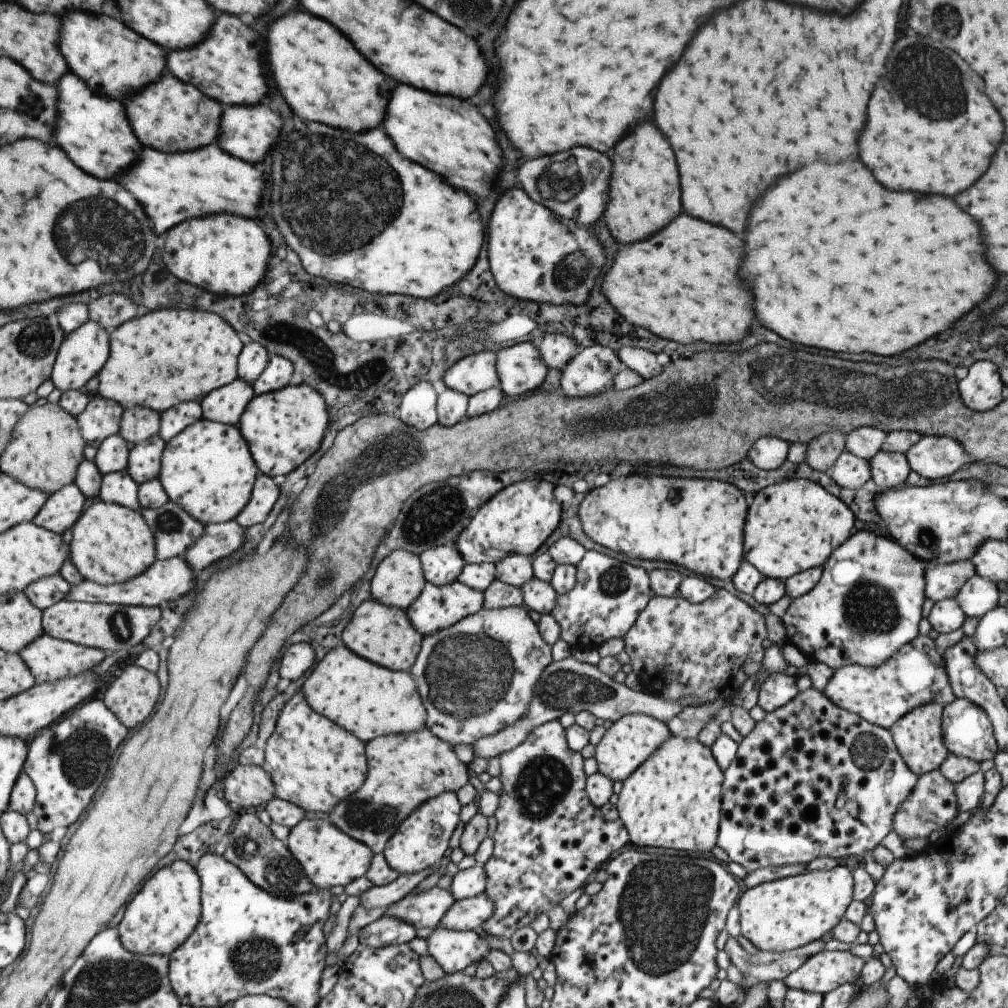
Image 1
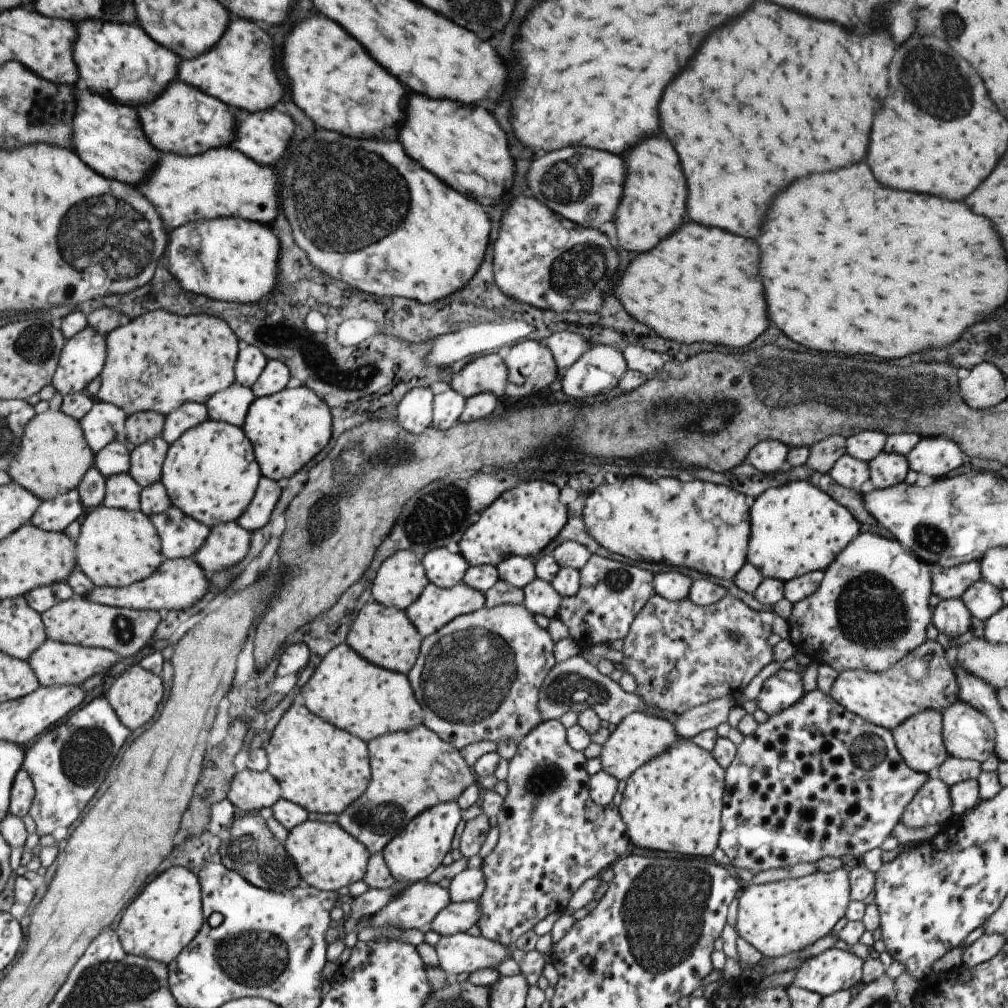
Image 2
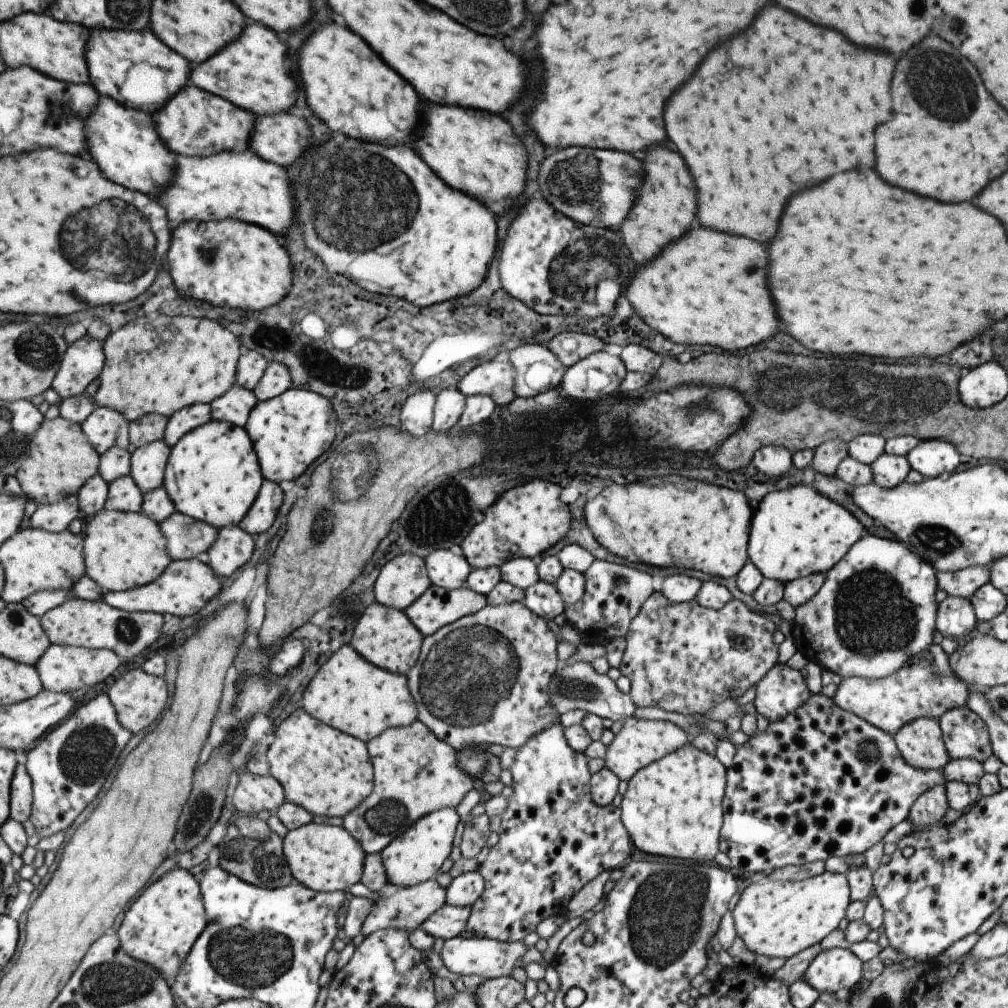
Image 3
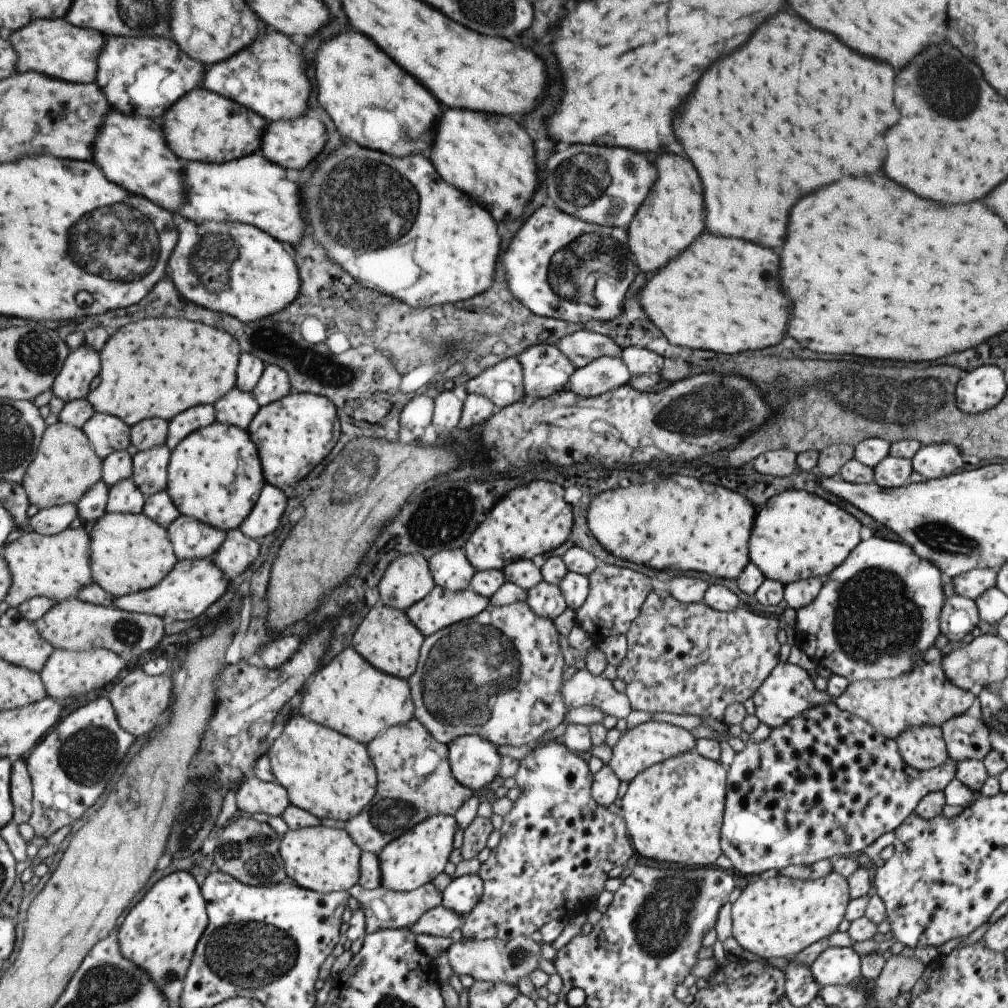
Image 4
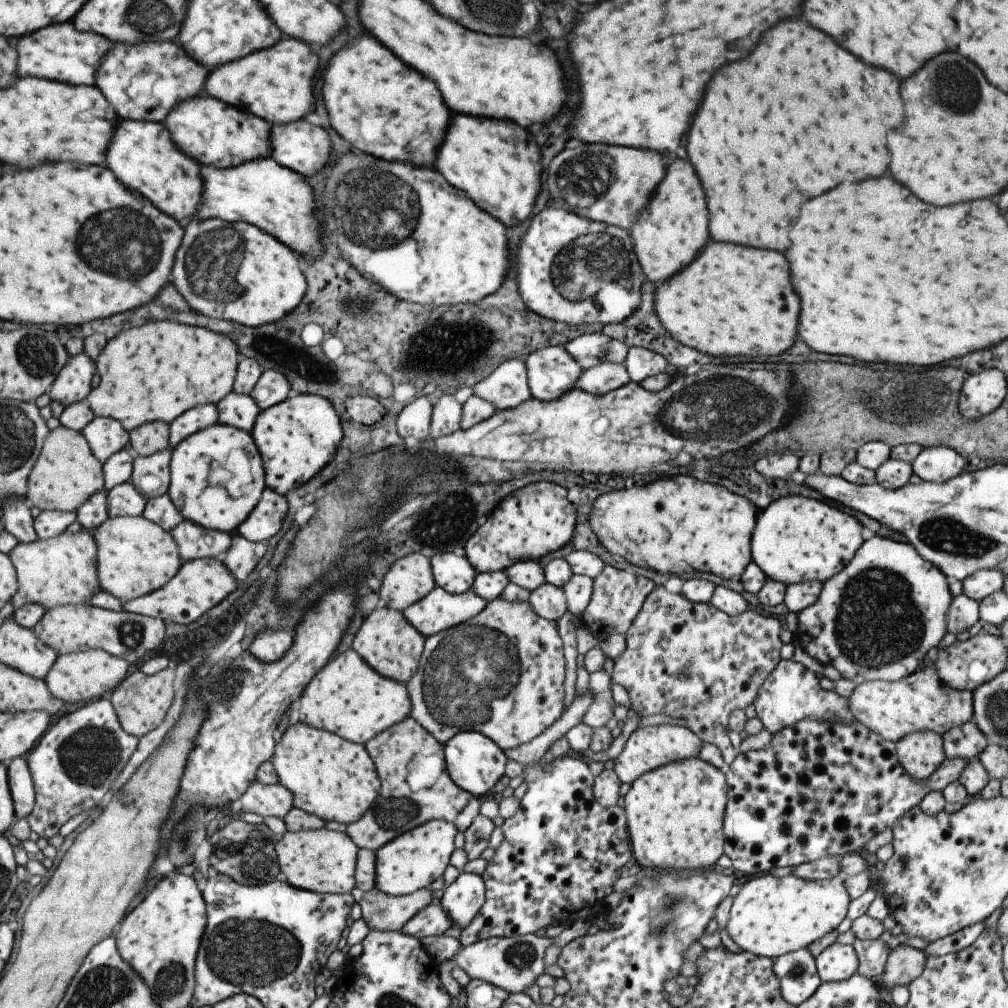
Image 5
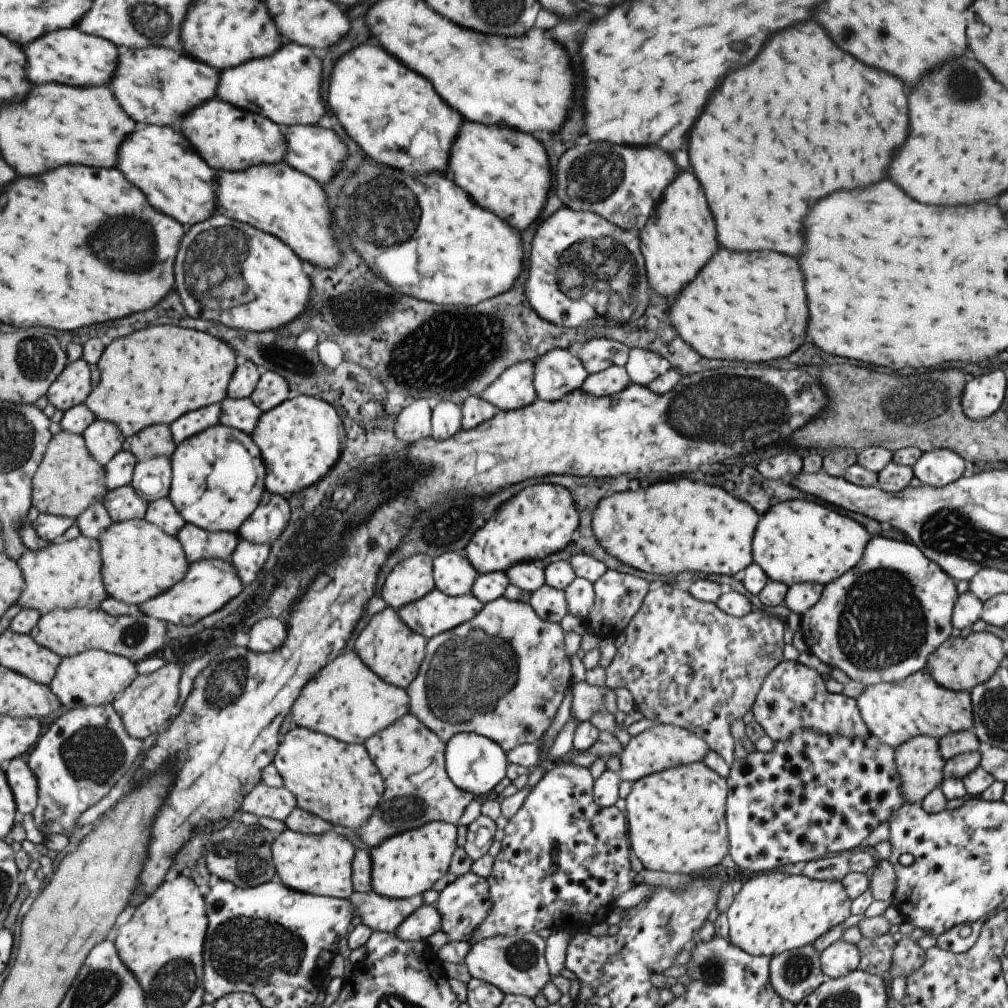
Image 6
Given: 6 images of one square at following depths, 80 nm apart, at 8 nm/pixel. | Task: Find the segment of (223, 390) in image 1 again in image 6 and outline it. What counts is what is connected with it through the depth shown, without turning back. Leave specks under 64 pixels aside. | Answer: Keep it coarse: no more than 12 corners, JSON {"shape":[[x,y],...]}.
{"shape":[[250,397],[223,399],[219,425],[250,434],[261,411]]}

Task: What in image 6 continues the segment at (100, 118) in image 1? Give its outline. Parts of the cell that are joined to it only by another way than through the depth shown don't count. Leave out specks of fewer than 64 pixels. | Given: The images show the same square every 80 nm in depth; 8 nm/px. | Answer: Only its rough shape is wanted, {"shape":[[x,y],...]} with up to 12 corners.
{"shape":[[143,126],[117,168],[183,227],[215,212],[217,171],[179,132]]}

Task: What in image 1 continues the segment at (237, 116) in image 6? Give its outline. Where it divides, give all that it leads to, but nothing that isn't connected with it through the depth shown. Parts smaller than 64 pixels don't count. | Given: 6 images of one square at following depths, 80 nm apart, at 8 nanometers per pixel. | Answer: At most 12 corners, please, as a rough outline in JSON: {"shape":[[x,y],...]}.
{"shape":[[169,72],[125,112],[141,146],[195,150],[219,134],[219,104]]}

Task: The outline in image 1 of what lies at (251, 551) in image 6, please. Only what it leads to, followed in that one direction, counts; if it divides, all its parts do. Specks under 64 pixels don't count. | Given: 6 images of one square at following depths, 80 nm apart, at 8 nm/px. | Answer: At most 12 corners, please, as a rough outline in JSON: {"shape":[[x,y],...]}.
{"shape":[[235,519],[204,525],[182,554],[201,570],[229,556],[243,542]]}

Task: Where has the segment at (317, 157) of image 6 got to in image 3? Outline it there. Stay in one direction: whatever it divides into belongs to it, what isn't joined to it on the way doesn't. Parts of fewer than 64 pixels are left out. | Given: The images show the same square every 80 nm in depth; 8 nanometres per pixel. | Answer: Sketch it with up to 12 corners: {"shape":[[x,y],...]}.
{"shape":[[254,116],[249,151],[289,166],[309,146],[305,118]]}

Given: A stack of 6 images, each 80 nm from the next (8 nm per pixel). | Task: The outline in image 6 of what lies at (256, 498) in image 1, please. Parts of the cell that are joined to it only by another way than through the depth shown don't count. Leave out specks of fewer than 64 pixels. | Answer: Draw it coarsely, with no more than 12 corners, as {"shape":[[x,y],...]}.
{"shape":[[264,490],[236,534],[270,543],[290,519],[286,497]]}

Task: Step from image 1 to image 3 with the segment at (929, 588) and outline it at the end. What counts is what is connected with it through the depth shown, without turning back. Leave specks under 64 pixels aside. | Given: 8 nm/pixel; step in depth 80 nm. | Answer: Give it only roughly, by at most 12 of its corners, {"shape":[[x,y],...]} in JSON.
{"shape":[[988,566],[936,572],[938,589],[968,599],[989,580]]}

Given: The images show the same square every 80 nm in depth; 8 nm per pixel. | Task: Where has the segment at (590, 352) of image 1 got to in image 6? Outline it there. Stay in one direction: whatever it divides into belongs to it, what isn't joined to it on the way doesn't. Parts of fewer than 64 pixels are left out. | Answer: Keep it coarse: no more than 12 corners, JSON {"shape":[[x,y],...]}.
{"shape":[[625,367],[591,373],[580,390],[601,397],[621,392],[630,383]]}

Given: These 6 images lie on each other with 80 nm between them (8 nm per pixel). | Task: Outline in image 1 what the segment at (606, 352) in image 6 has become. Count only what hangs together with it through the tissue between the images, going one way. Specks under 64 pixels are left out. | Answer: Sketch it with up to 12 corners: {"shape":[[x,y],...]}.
{"shape":[[570,336],[536,344],[548,369],[561,370],[581,348]]}

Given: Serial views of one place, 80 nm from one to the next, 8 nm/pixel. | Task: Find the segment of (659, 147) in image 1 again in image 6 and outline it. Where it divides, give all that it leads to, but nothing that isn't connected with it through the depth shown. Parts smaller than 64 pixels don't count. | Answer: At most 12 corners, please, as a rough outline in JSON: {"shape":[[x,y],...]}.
{"shape":[[697,180],[666,186],[637,232],[649,290],[671,299],[717,251]]}

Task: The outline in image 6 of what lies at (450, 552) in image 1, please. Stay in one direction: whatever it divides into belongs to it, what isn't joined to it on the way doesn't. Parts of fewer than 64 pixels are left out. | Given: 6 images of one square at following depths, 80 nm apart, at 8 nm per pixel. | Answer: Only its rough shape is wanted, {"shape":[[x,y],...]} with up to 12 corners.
{"shape":[[462,552],[432,558],[434,588],[470,592],[477,572]]}

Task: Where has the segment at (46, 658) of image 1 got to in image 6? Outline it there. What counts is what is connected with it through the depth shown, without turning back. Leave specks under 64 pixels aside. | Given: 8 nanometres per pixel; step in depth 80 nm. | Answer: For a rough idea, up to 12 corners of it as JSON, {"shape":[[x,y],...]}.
{"shape":[[95,648],[63,657],[48,687],[67,708],[111,705],[136,676]]}

